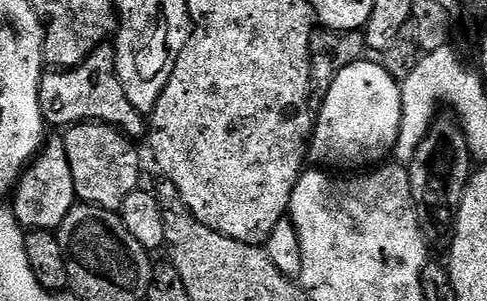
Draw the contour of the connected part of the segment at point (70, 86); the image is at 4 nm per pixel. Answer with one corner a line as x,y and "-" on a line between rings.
110,44
98,46
78,66
71,70
51,69
40,80
40,108
42,117
51,127
69,128
77,122
107,122
121,130
131,140
145,139
148,134
147,119
124,96
120,76
116,72
116,56

